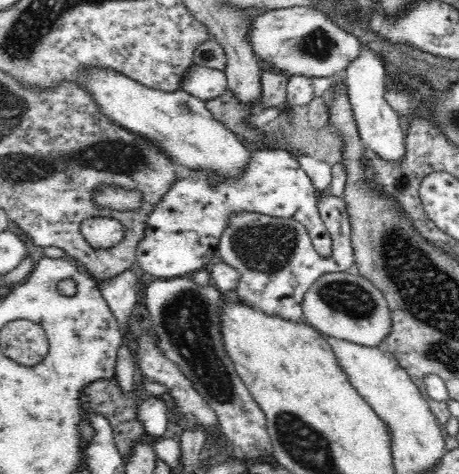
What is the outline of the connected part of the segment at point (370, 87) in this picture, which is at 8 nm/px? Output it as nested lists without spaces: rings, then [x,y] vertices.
[[[364,47],[356,60],[353,60],[343,72],[347,95],[351,102],[357,122],[357,129],[364,146],[388,162],[398,162],[405,159],[405,126],[401,124],[398,113],[384,99],[384,90],[389,80],[382,64],[382,57],[368,47]]]

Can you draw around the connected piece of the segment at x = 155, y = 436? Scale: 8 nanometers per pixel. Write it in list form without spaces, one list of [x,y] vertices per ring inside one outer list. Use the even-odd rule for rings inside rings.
[[[150,396],[139,403],[136,417],[142,423],[145,434],[150,436],[153,442],[160,440],[168,428],[169,415],[166,415],[166,412],[168,408],[160,398]]]

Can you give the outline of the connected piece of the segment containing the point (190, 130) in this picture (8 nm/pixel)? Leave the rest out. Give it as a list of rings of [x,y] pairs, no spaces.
[[[105,66],[78,68],[76,84],[92,97],[102,115],[122,129],[150,139],[172,163],[190,170],[211,170],[221,176],[221,180],[244,171],[250,151],[238,141],[234,132],[213,117],[206,102],[181,88],[170,92],[148,88]]]

